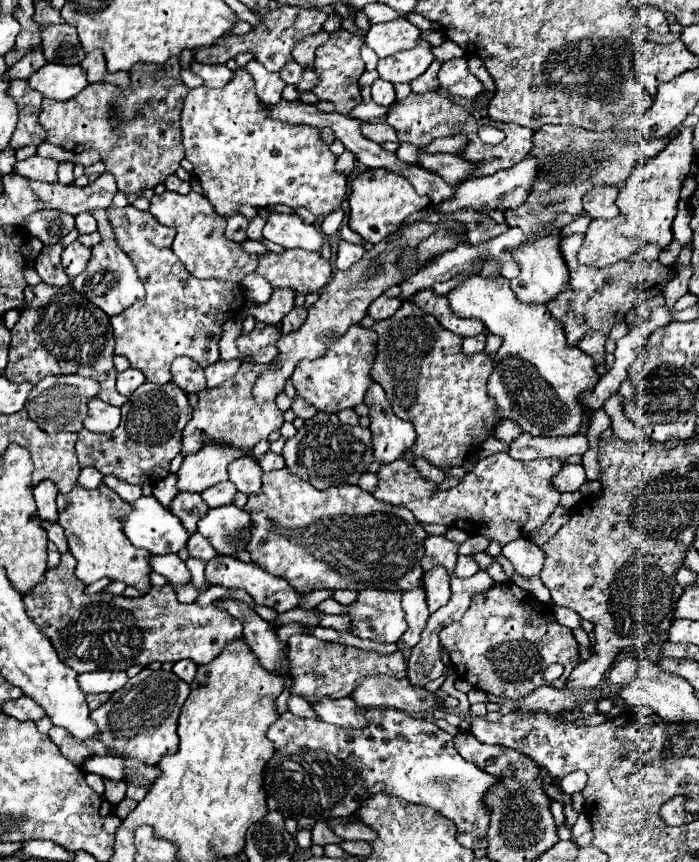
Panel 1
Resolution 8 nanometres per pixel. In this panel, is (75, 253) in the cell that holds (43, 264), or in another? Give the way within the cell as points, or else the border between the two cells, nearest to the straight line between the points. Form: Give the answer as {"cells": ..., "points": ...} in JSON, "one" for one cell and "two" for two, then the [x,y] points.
{"cells":"two","points":[[63,247],[63,252],[61,253],[61,265],[62,268],[64,268],[64,270],[66,271],[66,274],[69,274],[70,278],[73,279]]}

